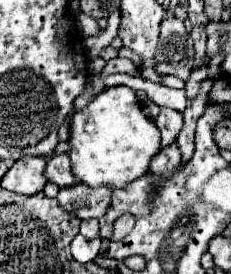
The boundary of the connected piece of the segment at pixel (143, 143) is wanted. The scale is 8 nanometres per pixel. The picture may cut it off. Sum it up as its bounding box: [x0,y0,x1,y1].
[71,86,161,188]

